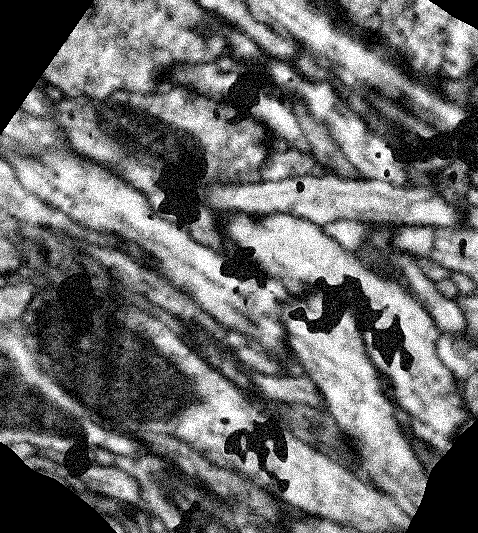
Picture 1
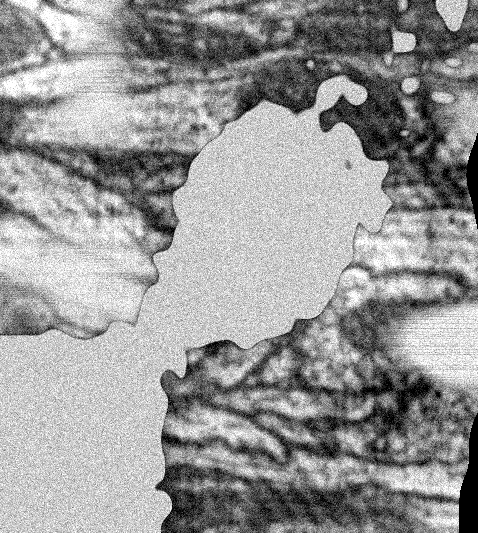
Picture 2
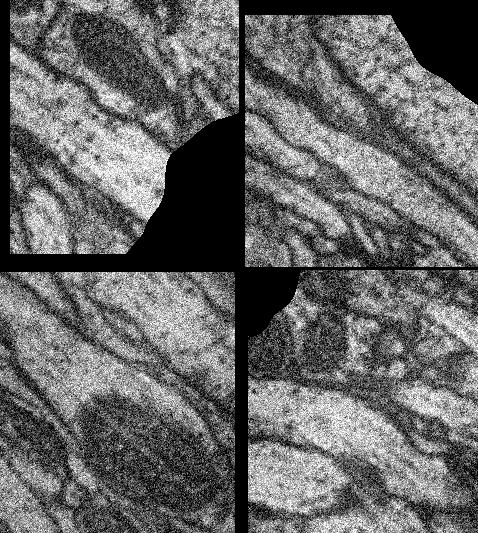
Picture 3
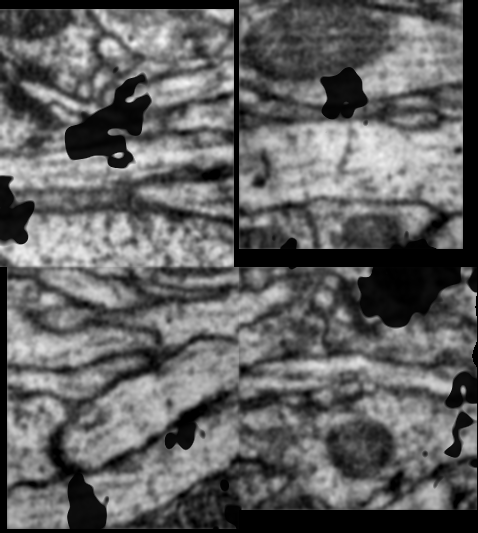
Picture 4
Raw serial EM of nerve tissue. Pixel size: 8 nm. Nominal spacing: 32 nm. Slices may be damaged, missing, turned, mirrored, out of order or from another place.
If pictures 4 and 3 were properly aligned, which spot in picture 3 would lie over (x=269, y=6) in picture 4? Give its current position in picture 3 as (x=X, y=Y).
(x=161, y=513)

